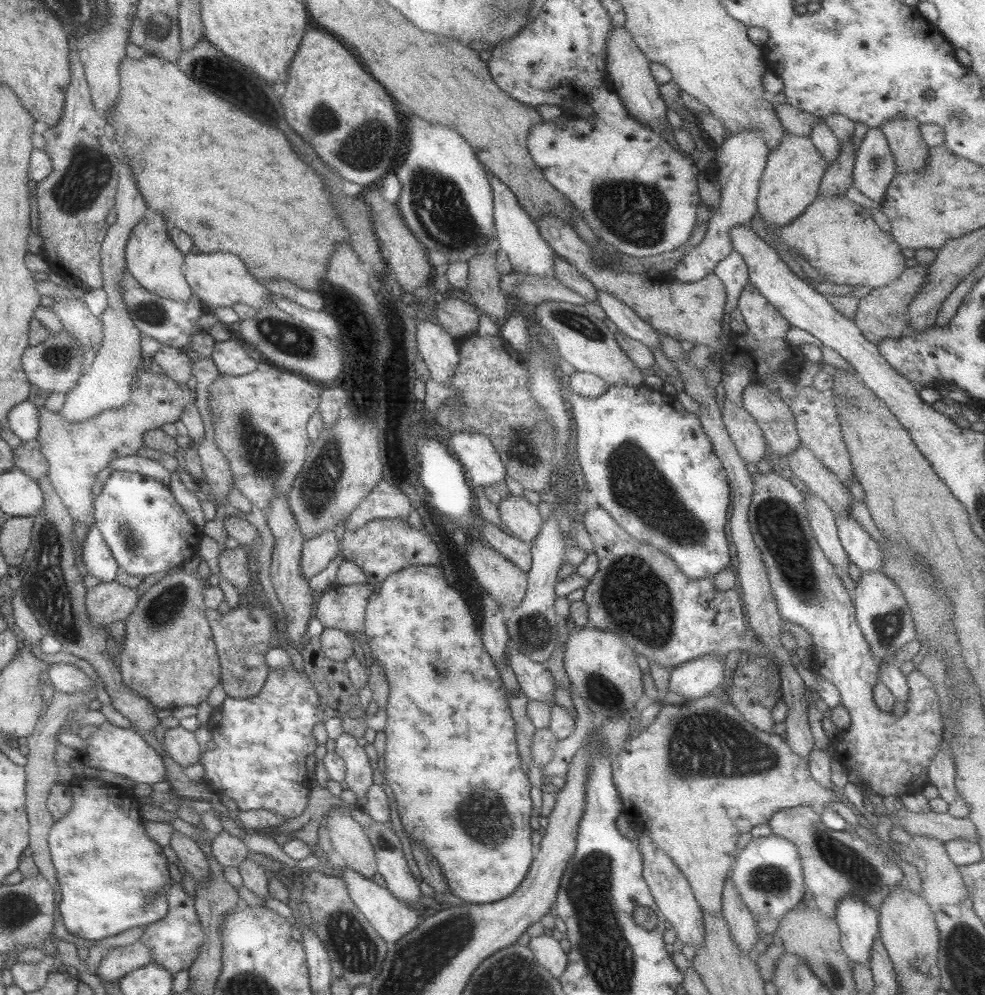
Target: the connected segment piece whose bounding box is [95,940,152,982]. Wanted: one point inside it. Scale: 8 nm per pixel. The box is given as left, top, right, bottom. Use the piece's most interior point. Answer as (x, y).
(117, 962)

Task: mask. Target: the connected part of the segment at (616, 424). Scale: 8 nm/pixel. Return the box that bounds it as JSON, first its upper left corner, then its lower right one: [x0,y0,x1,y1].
[556,369,731,579]

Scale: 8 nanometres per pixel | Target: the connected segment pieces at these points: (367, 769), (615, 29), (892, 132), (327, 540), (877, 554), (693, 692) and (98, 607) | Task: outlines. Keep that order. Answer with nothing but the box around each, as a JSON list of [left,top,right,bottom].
[[334,734,374,804],[607,25,668,138],[880,116,930,176],[300,530,340,581],[835,515,883,571],[670,655,726,700],[86,581,138,629]]

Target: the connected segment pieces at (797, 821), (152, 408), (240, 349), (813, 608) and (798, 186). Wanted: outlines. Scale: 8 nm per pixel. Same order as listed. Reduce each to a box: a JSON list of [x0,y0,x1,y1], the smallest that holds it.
[[769,807,905,917],[37,365,195,528],[211,340,259,375],[748,471,943,796],[757,133,828,227]]

